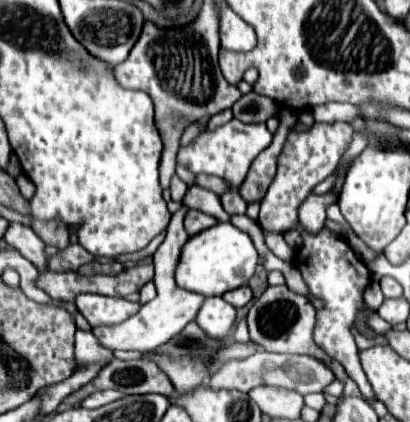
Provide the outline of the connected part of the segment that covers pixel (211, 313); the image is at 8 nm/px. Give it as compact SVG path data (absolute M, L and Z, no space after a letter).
M220 296L208 298L198 312L196 324L214 340L224 340L236 322L236 308Z

